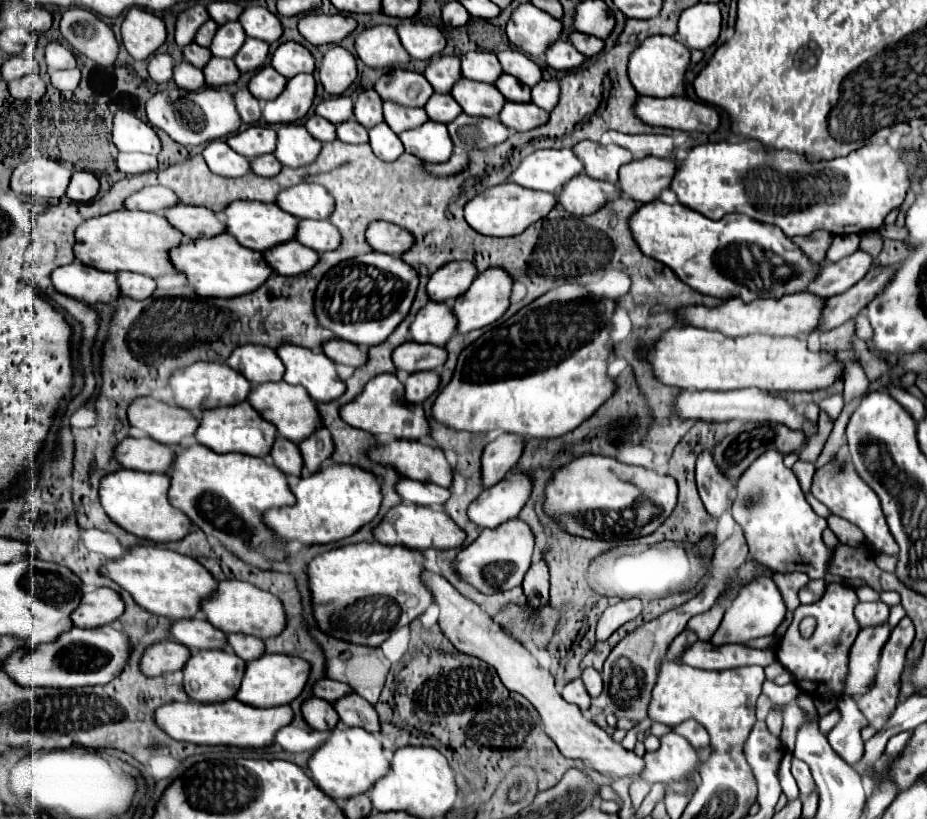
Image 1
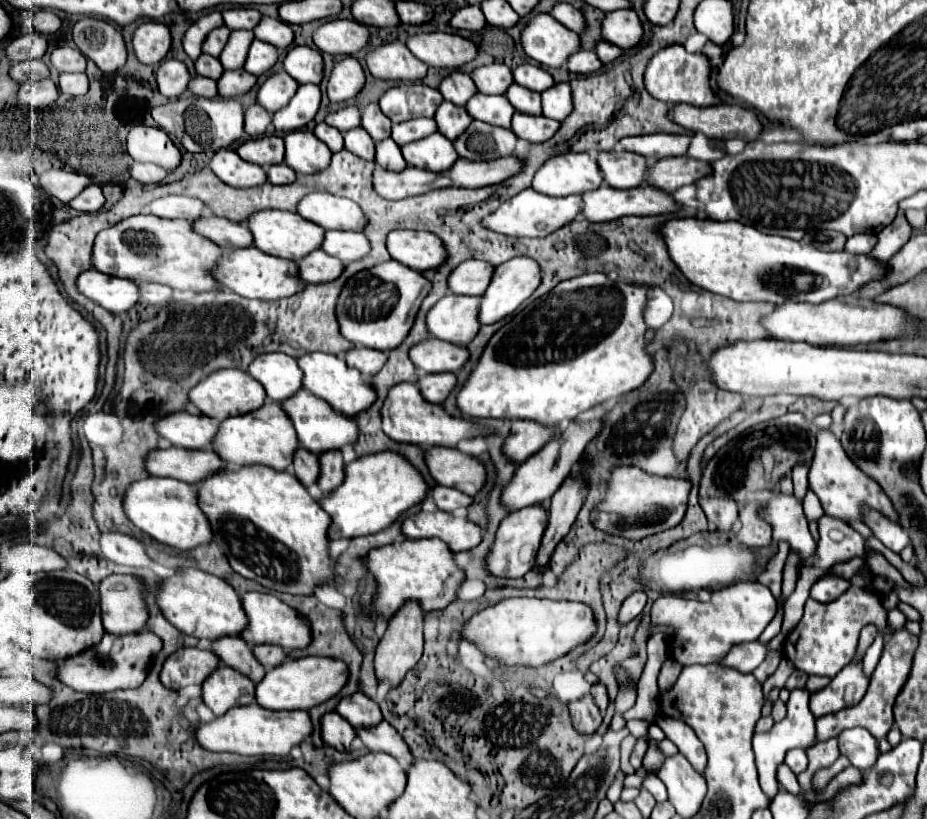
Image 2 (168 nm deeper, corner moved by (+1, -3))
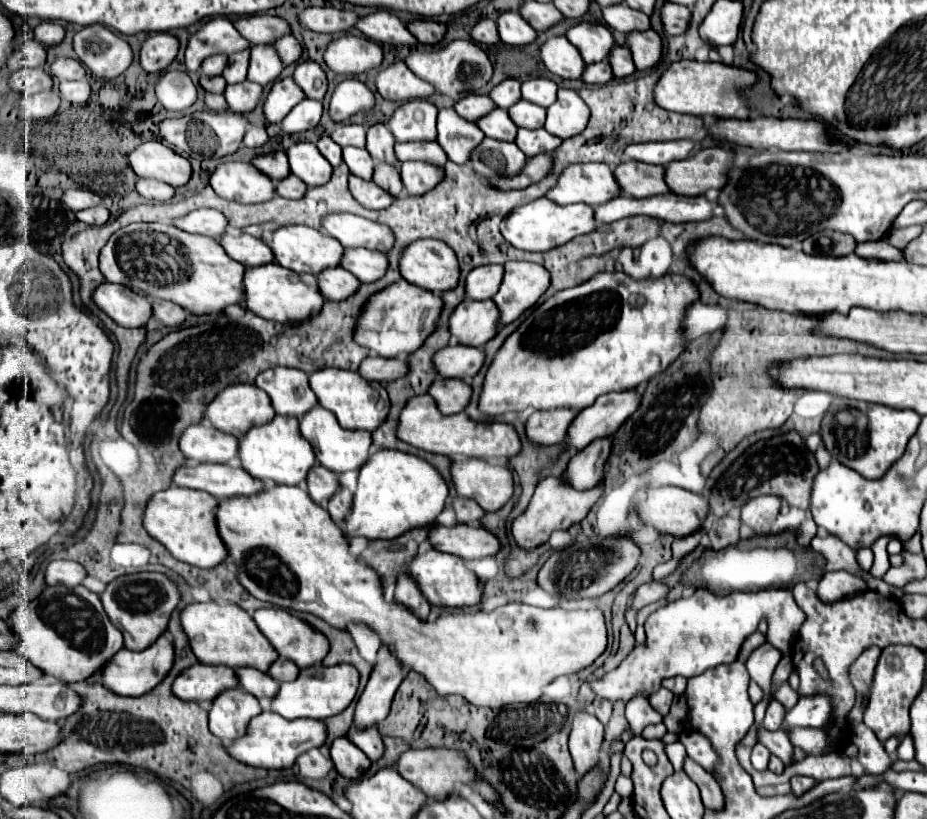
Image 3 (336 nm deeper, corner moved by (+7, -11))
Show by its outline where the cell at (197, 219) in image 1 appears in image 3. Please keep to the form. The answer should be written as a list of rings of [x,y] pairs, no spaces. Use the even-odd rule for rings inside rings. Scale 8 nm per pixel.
[[[222,235],[220,239],[220,245],[224,247],[224,251],[240,261],[244,267],[254,267],[254,265],[268,265],[268,263],[274,263],[274,253],[272,249],[262,241],[262,239],[256,239],[252,235]]]

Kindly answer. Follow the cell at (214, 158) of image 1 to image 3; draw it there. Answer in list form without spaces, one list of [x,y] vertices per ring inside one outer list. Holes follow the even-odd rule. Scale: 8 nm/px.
[[[242,161],[218,165],[210,177],[210,185],[222,199],[242,205],[264,203],[276,195],[274,183],[252,163]]]

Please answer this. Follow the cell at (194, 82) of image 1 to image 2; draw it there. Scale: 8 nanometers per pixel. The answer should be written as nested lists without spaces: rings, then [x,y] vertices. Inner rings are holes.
[[[192,77],[190,83],[188,83],[188,89],[194,93],[194,95],[200,95],[200,97],[216,97],[218,91],[216,91],[216,81],[214,79],[208,79],[208,77]]]

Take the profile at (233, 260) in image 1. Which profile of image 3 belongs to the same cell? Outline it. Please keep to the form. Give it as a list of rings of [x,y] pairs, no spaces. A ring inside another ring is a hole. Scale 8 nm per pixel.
[[[278,263],[248,267],[244,275],[246,287],[246,307],[262,319],[278,321],[278,323],[298,323],[318,315],[324,305],[324,295],[318,289],[314,275],[298,275]]]

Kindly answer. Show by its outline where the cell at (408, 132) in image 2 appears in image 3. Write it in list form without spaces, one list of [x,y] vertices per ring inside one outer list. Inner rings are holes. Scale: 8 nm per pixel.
[[[436,141],[432,143],[396,143],[396,157],[400,163],[404,161],[424,161],[436,167],[442,167],[448,159],[442,147]]]

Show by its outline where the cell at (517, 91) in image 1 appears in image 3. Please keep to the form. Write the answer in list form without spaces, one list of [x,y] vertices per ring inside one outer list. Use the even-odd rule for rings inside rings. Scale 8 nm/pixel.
[[[524,99],[514,107],[510,107],[508,115],[518,127],[524,127],[524,129],[540,129],[544,127],[544,121],[546,121],[546,109]]]

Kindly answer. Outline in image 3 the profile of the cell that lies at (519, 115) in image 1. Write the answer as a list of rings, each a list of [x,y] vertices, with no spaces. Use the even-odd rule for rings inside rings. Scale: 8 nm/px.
[[[520,129],[516,137],[516,145],[526,153],[526,157],[534,157],[540,153],[552,153],[556,147],[560,147],[562,139],[550,135],[546,129]]]

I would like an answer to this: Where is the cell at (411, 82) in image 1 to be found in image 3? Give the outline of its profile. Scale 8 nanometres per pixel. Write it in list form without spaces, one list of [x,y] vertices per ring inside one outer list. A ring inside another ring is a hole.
[[[408,101],[400,105],[394,117],[388,121],[396,141],[434,141],[436,139],[436,115],[438,109],[428,101]]]

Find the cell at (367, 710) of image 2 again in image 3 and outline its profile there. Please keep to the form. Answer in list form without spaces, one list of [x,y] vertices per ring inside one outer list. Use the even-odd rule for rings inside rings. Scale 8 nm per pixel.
[[[354,727],[348,731],[348,739],[356,747],[360,747],[372,761],[378,761],[384,755],[384,743],[376,727],[370,727],[370,731],[354,731]]]

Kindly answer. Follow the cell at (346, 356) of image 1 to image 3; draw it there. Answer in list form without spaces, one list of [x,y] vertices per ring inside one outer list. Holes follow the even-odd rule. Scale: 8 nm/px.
[[[368,357],[366,361],[362,361],[358,373],[364,379],[376,381],[376,383],[390,383],[394,379],[400,379],[408,373],[408,363],[400,361],[400,359],[384,359],[384,357]]]

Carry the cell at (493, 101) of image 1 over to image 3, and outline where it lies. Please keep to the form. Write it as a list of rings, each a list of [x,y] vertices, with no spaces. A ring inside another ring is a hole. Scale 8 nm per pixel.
[[[496,109],[490,115],[482,117],[476,125],[484,131],[486,137],[496,139],[496,141],[514,141],[516,139],[516,131],[518,131],[514,121],[502,109]]]

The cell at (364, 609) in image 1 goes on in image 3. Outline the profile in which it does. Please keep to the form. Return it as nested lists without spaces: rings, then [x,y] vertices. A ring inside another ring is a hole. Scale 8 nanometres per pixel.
[[[432,549],[424,555],[416,555],[414,561],[408,565],[408,573],[416,579],[420,591],[426,595],[426,599],[432,605],[468,607],[468,605],[478,605],[480,599],[482,599],[482,583],[478,581],[474,571],[470,571],[464,565],[464,561],[460,557],[446,555],[446,553],[440,553],[436,549]]]

